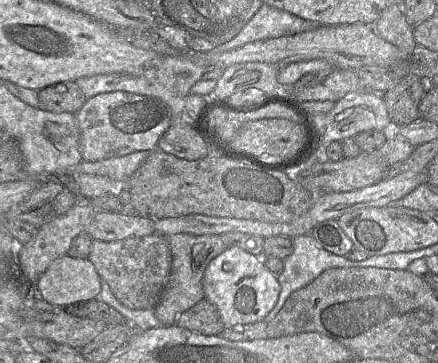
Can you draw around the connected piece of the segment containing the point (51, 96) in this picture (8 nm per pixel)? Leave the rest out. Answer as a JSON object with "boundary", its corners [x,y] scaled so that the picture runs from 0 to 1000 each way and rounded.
{"boundary":[[[169,223],[137,226],[87,251],[87,298],[100,306],[171,314],[196,264]]]}

